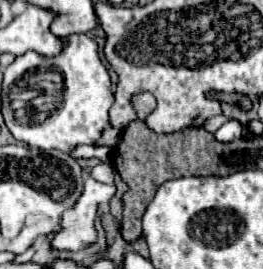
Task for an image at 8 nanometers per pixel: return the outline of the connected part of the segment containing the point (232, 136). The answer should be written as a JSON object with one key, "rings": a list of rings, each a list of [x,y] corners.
{"rings":[[[229,120],[229,122],[225,122],[225,124],[215,132],[215,140],[219,140],[219,142],[233,142],[233,140],[237,140],[237,138],[243,138],[243,132],[245,132],[245,128],[241,126],[241,122]]]}

